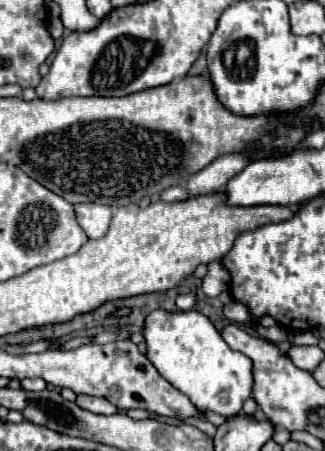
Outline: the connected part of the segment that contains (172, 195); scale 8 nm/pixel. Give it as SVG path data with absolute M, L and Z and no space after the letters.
M174 185L174 187L170 187L170 189L166 189L164 193L162 193L162 201L184 201L184 199L188 199L190 197L190 193L184 189L184 187L180 187L180 185Z

